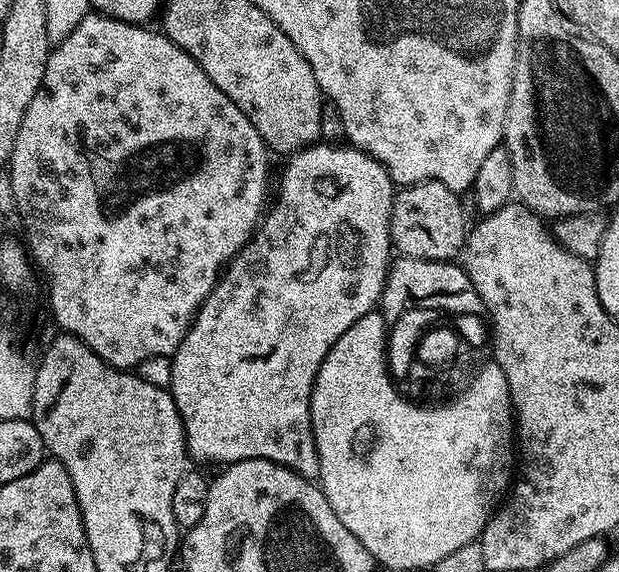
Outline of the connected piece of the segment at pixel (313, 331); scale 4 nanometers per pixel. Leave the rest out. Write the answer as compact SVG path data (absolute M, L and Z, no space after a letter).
M316 143L299 149L286 158L287 166L283 169L283 178L279 181L279 194L270 202L265 216L260 220L256 230L251 234L251 240L231 258L229 264L222 270L221 276L215 283L215 290L203 300L199 312L195 314L191 328L183 337L183 342L170 358L171 385L169 392L177 411L183 420L183 430L187 440L187 452L199 461L244 461L260 457L278 465L292 469L308 479L318 478L319 456L315 446L315 436L311 426L311 392L317 379L317 371L329 355L333 343L357 323L365 314L372 312L379 304L379 296L383 294L387 271L393 260L391 243L391 208L397 192L390 175L368 153L361 152L347 143Z

